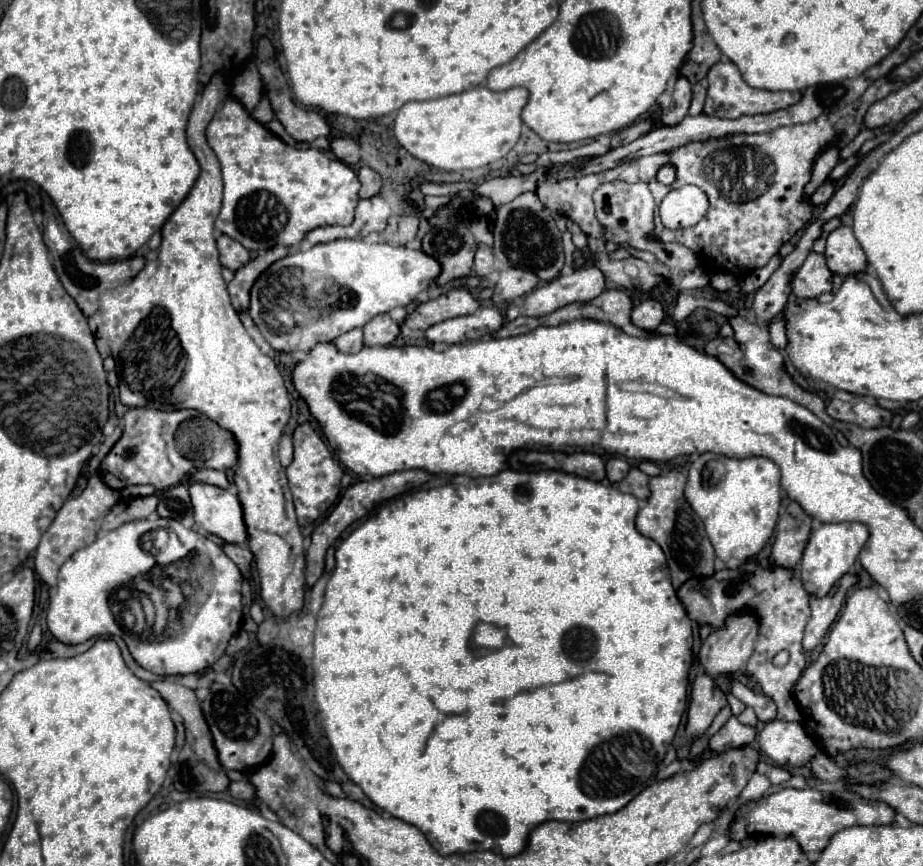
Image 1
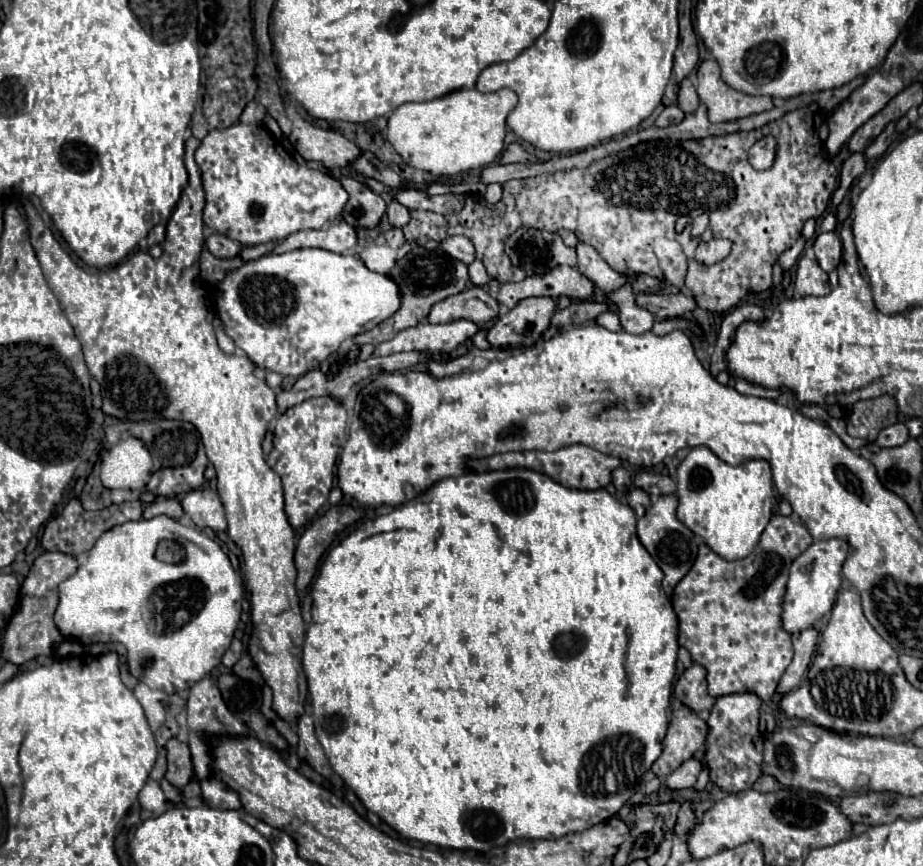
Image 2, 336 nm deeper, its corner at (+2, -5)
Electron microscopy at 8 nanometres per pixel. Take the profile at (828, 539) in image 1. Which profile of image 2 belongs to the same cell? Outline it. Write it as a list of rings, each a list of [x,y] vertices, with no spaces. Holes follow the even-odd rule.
[[[841,539],[813,541],[791,565],[787,593],[783,599],[783,629],[789,633],[803,631],[815,625],[827,611],[831,611],[837,591],[841,587],[841,567],[847,559],[849,545]]]

